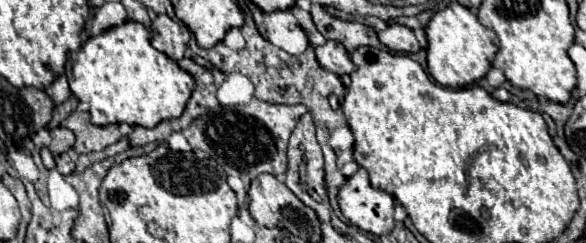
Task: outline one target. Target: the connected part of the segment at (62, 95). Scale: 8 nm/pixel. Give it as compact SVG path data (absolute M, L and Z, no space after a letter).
M60 74L44 92L54 100L54 104L62 104L70 96L70 86L66 80L66 74Z

